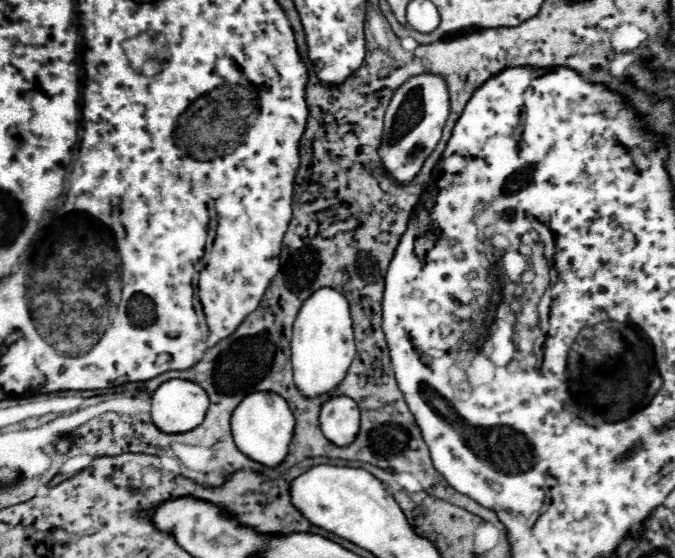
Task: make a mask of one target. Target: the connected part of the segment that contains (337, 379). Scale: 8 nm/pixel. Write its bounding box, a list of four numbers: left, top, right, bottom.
[292,288,356,398]

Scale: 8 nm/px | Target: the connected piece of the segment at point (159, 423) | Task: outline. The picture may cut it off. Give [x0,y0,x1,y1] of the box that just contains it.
[152,380,206,434]

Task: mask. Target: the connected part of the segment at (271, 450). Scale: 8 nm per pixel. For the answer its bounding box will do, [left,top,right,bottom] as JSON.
[232,392,294,468]

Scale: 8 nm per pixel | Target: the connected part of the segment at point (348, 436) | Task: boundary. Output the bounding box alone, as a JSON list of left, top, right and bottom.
[320,396,360,446]

